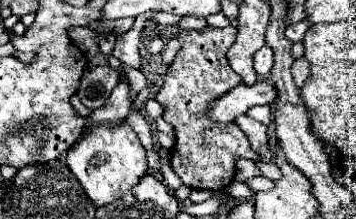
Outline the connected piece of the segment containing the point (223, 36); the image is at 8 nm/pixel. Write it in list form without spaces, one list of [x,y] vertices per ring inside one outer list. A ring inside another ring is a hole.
[[[232,25],[226,29],[208,27],[202,33],[180,31],[178,37],[182,37],[184,47],[180,49],[180,53],[169,66],[164,83],[155,95],[156,101],[164,105],[164,119],[172,125],[176,135],[176,143],[170,153],[170,165],[186,187],[220,191],[232,183],[238,157],[258,161],[258,155],[250,149],[248,139],[236,127],[234,121],[216,123],[206,117],[208,107],[220,95],[226,95],[232,87],[242,83],[240,75],[232,71],[226,59],[226,51],[236,39],[236,29]],[[200,141],[206,143],[204,149],[194,145]]]

